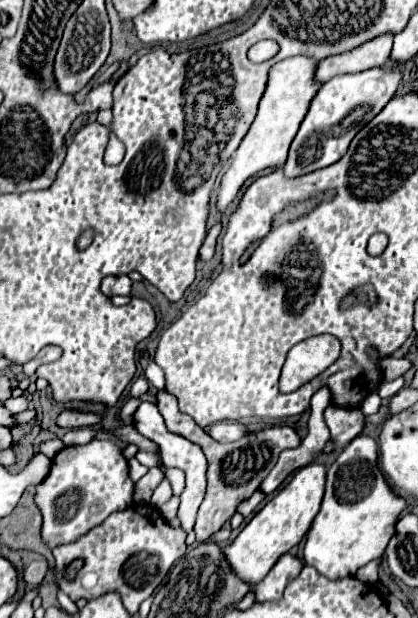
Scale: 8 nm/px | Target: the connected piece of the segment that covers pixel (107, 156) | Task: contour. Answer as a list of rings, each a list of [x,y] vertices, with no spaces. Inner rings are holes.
[[[111,134],[104,153],[104,162],[107,165],[117,165],[122,161],[124,155],[124,145],[114,134]]]

